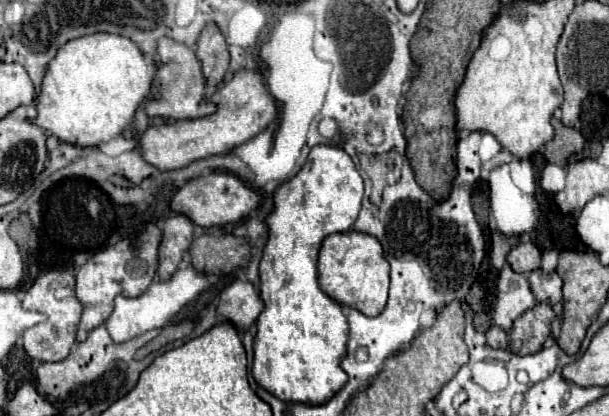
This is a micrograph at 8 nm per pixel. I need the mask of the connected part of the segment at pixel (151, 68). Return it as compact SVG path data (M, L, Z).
M95 32L87 36L79 36L63 44L55 58L47 64L47 72L41 84L41 92L37 96L37 118L33 120L37 126L45 128L61 142L75 144L75 146L99 146L115 136L119 136L135 118L135 112L141 104L153 98L153 80L157 74L155 64L145 62L145 54L139 46L121 34L109 32Z

